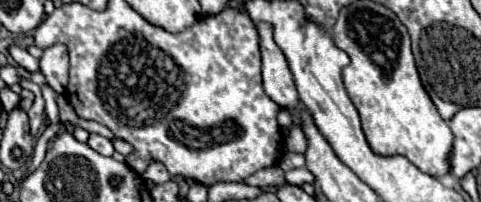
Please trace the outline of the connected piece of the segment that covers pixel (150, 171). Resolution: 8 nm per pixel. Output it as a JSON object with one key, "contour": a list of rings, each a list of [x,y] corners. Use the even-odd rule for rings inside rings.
{"contour":[[[153,162],[153,164],[149,164],[149,168],[147,168],[147,170],[141,174],[141,178],[143,178],[145,182],[163,184],[163,182],[167,182],[171,176],[169,176],[167,168],[163,168],[163,164],[159,164],[159,162]]]}

